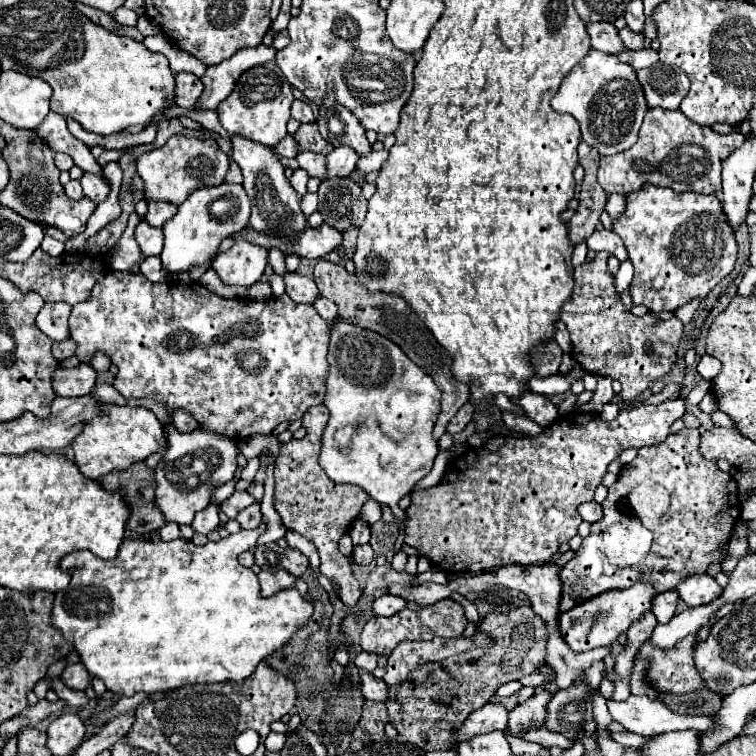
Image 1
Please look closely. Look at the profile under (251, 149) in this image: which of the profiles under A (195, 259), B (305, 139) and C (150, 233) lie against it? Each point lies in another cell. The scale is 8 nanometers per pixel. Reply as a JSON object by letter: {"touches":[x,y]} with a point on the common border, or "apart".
{"A":{"touches":[250,202]},"B":"apart","C":"apart"}

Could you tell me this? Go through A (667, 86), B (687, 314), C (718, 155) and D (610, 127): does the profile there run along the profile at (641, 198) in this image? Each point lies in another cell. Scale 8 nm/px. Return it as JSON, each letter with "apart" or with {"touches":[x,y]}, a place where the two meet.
{"A":"apart","B":{"touches":[688,302]},"C":{"touches":[671,188]},"D":"apart"}

